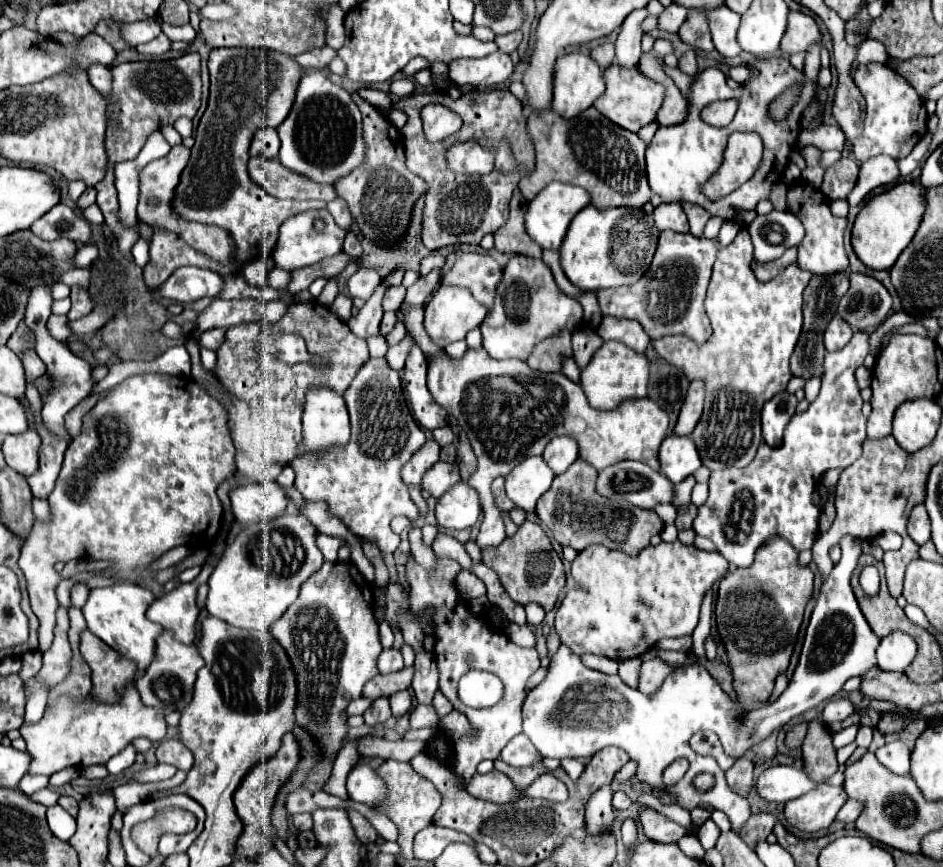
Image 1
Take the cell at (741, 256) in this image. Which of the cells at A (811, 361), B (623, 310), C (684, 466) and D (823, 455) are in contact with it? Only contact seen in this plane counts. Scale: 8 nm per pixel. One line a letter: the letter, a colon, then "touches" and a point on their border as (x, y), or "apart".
A: touches (802, 326)
B: touches (704, 309)
C: touches (696, 449)
D: touches (741, 467)

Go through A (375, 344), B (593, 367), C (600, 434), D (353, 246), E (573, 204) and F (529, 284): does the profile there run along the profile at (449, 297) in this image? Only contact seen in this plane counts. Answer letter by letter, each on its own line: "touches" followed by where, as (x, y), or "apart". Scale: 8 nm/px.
A: apart
B: apart
C: touches (428, 333)
D: apart
E: apart
F: touches (484, 318)

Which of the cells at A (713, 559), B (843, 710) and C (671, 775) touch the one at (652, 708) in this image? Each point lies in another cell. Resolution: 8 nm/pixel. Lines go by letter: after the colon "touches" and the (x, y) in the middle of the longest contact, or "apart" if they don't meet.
A: touches (571, 649)
B: touches (830, 698)
C: touches (680, 779)

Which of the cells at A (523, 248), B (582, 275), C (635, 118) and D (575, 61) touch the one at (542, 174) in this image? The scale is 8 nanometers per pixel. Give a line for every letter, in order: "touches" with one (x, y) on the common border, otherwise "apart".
A: touches (522, 195)
B: touches (614, 206)
C: touches (613, 121)
D: touches (570, 117)

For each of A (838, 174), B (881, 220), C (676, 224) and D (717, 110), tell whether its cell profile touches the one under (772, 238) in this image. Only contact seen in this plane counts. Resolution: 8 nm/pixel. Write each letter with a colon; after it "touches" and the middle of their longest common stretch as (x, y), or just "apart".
A: apart
B: apart
C: apart
D: apart

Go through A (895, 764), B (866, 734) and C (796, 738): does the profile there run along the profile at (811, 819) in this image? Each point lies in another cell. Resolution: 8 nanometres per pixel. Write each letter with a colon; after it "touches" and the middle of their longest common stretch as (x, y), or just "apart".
A: apart
B: apart
C: apart

